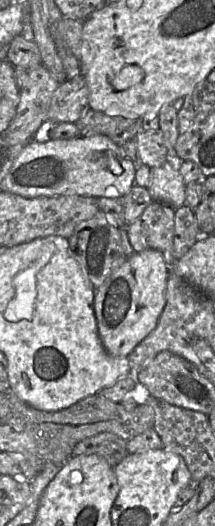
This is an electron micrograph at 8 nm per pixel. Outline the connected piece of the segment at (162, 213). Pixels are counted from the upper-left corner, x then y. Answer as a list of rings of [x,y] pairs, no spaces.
[[[152,201],[140,217],[125,227],[134,251],[158,250],[170,268],[176,261],[173,255],[174,219],[172,206]]]

